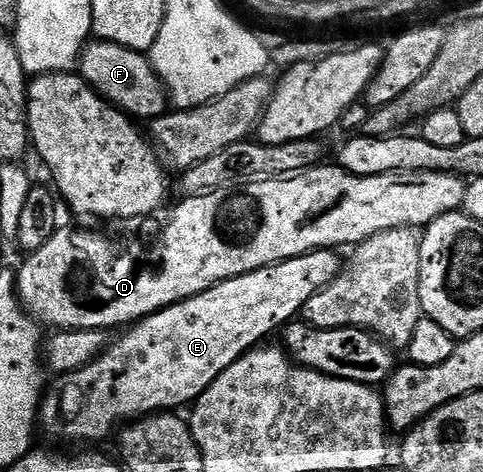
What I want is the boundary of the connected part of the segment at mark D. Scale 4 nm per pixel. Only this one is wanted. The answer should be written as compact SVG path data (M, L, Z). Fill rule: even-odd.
M318 164L312 170L307 170L303 174L294 174L291 178L272 178L262 182L242 182L235 186L223 186L219 190L210 190L207 194L195 194L186 197L185 202L181 202L173 210L173 215L169 218L169 223L161 230L161 235L157 238L157 243L153 247L149 246L129 246L124 250L121 242L117 238L108 238L105 234L100 234L97 230L80 230L77 226L62 225L58 228L49 240L38 251L30 253L22 264L21 270L16 271L17 276L17 297L30 318L42 327L57 326L58 331L63 330L103 330L112 331L112 326L128 327L136 324L142 318L157 313L158 310L166 310L168 306L174 306L177 302L182 302L188 298L199 296L207 292L220 282L226 282L232 278L243 276L247 272L255 272L264 266L273 266L276 262L286 262L288 258L298 258L304 254L311 253L312 250L327 250L330 248L352 248L358 242L366 242L371 236L379 232L388 230L403 230L406 228L425 228L430 222L436 220L444 214L453 211L460 211L465 204L465 189L467 182L462 175L450 174L448 170L424 170L423 172L394 172L392 174L380 174L379 176L355 176L348 174L336 164Z

